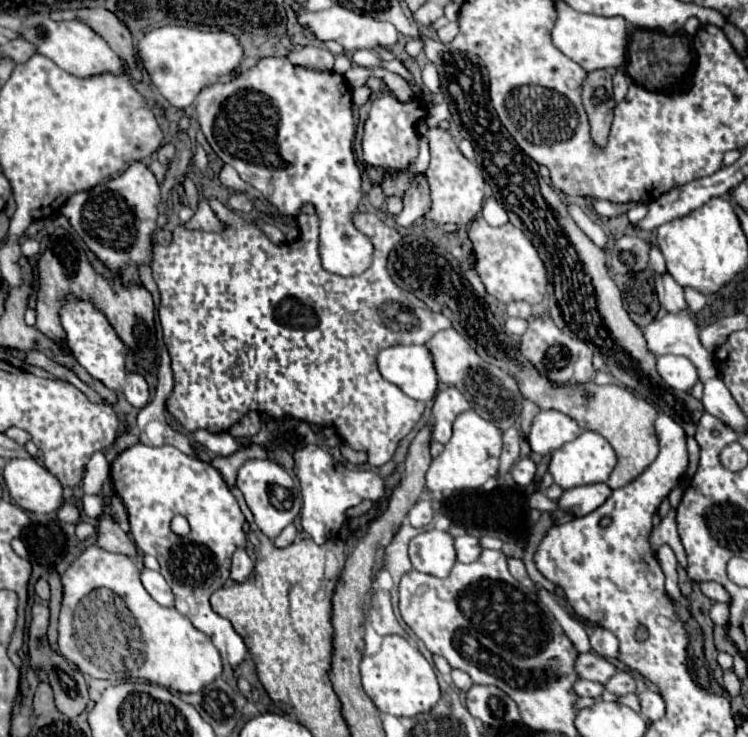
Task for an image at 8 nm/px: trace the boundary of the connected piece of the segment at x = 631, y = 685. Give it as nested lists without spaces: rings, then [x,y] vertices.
[[[617,672],[615,676],[611,676],[605,684],[605,690],[613,692],[615,696],[621,696],[621,694],[629,694],[629,692],[635,692],[635,680],[629,672]]]

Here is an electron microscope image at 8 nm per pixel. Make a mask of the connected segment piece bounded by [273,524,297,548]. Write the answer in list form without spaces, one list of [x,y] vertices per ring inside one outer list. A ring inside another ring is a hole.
[[[289,524],[275,540],[273,540],[273,544],[277,546],[277,548],[285,548],[285,546],[289,546],[293,540],[295,540],[295,534],[297,534],[297,530],[295,530],[295,526],[293,524]]]

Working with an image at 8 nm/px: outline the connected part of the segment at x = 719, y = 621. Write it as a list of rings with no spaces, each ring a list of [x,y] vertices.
[[[713,604],[709,616],[717,626],[727,626],[729,624],[729,616],[731,616],[731,606],[729,604]]]

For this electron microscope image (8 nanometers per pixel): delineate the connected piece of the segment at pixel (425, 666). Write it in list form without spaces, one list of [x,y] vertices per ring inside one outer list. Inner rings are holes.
[[[385,636],[381,650],[373,656],[365,656],[361,662],[363,688],[375,706],[397,718],[415,718],[429,712],[441,698],[437,676],[433,666],[423,658],[423,654],[401,636]]]

